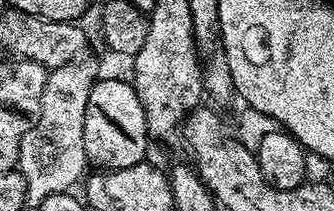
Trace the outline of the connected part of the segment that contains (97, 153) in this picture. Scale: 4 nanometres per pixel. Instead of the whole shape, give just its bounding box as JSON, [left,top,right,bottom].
[84,78,150,171]

